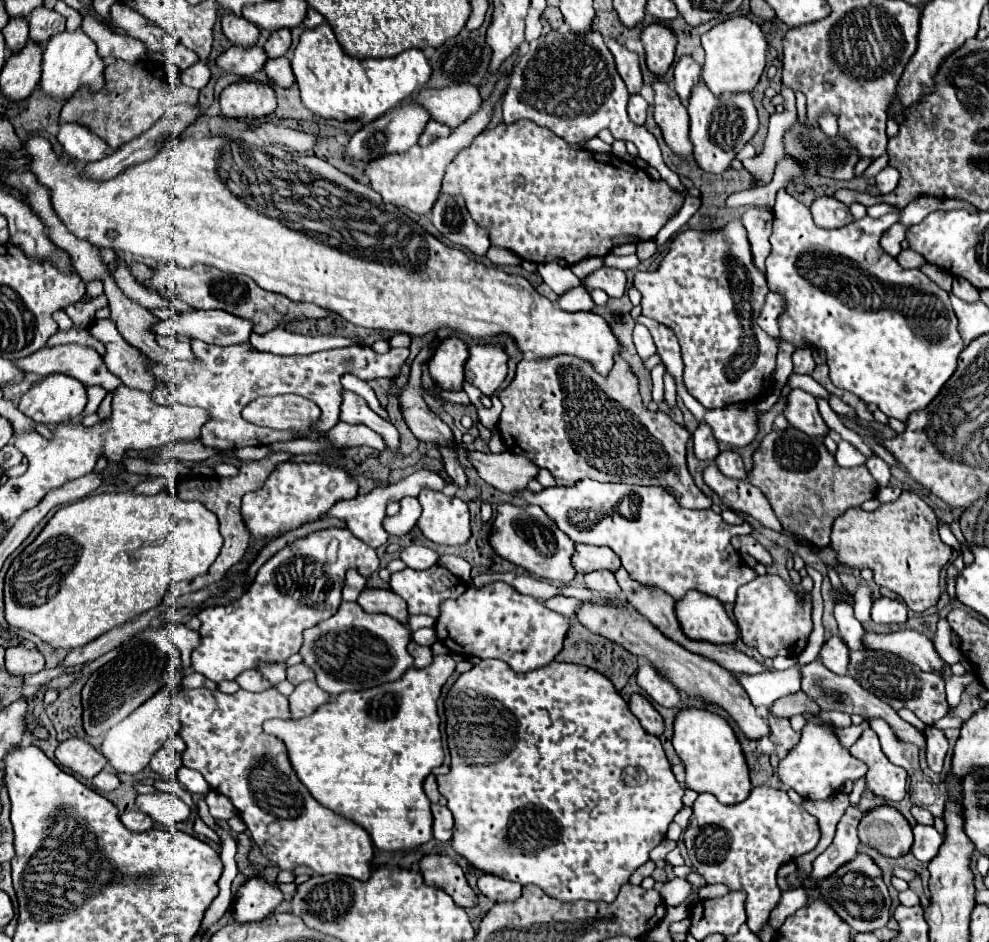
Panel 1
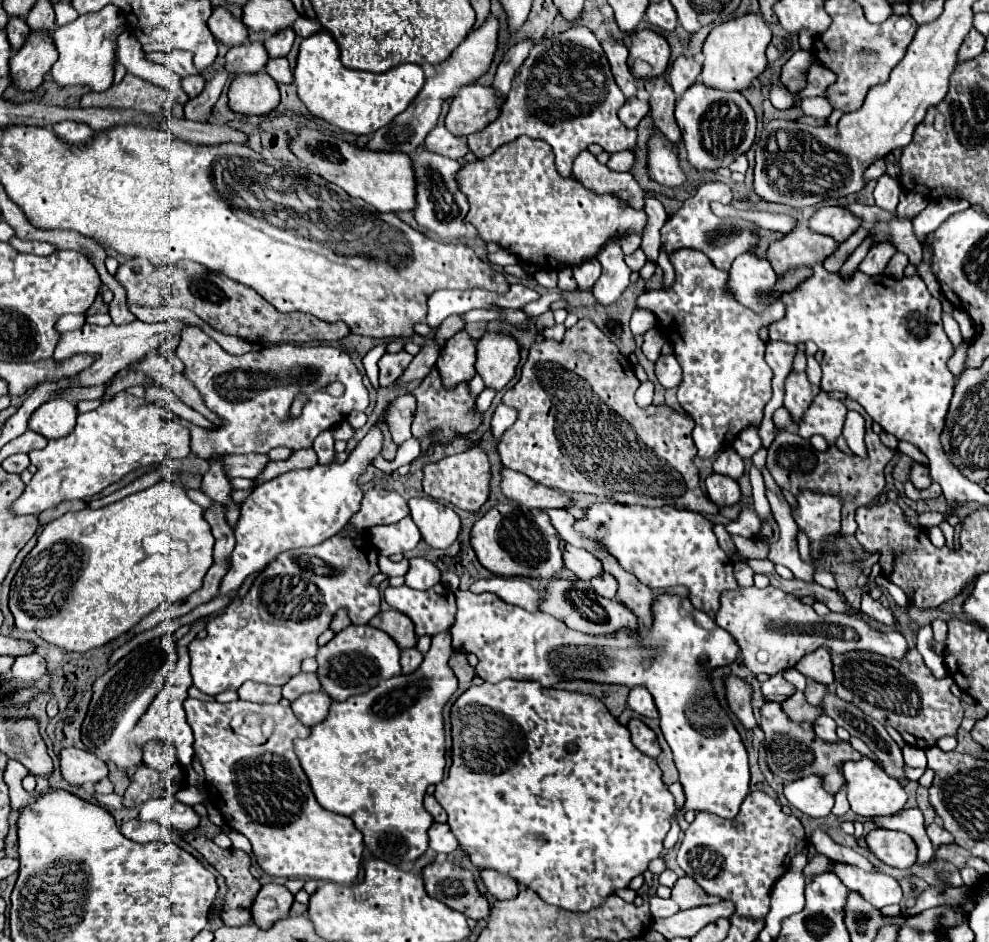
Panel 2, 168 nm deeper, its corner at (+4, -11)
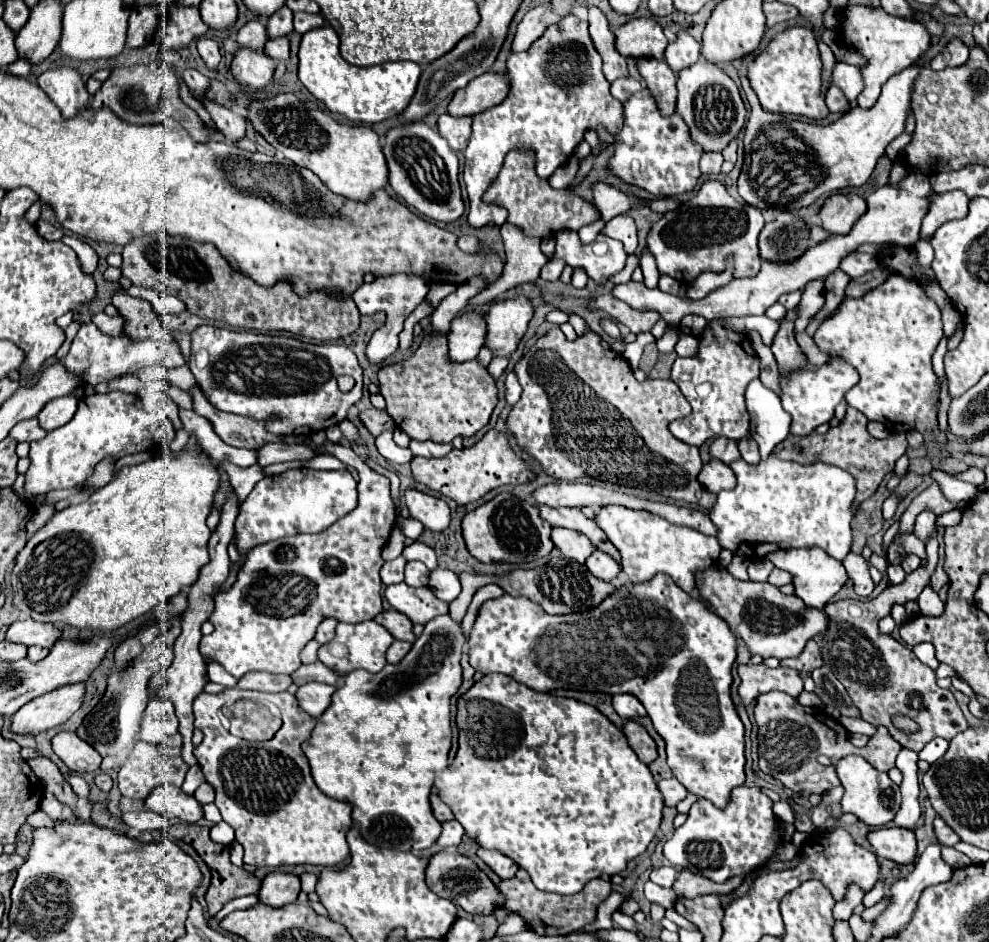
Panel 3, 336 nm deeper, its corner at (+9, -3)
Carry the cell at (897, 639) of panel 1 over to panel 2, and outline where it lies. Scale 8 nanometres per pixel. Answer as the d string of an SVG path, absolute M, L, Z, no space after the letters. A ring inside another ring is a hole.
M772 585L764 589L746 587L728 591L722 597L722 607L716 615L716 623L736 639L742 661L754 675L774 675L778 671L792 669L806 653L812 653L818 647L826 647L834 653L870 651L898 661L902 661L908 653L908 643L898 631L878 631L864 621L842 613L820 617L810 605L804 605L798 597L774 589Z

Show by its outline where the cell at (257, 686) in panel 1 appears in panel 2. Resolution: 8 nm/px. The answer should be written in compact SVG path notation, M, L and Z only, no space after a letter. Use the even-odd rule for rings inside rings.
M246 681L238 689L238 695L240 695L240 699L254 701L254 703L278 703L282 699L280 687L264 685L264 683L254 683L254 681Z

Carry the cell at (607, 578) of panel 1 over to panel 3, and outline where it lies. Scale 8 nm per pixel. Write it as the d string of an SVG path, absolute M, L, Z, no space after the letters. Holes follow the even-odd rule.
M593 551L593 553L587 557L585 565L587 565L587 569L589 569L593 575L597 575L599 579L605 579L605 581L615 579L615 577L621 573L619 563L617 563L613 557L609 557L607 553L603 553L603 551Z

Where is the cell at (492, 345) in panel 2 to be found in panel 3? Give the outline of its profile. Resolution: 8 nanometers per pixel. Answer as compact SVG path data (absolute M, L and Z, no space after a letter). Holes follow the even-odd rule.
M513 297L513 299L503 299L491 303L487 311L487 345L491 347L493 355L509 355L517 349L517 343L527 331L527 323L533 317L533 305L527 297Z

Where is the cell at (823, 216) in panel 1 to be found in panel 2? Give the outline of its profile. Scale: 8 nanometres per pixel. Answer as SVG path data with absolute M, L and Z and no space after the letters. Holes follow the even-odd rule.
M820 207L810 217L808 227L814 233L830 235L838 243L842 243L860 227L860 223L862 221L858 217L854 217L854 215L850 215L850 211L846 211L844 207Z

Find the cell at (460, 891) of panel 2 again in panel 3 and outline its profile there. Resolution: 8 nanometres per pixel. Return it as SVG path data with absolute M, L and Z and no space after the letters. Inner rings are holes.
M441 851L431 857L427 865L427 885L433 893L449 901L455 901L471 915L477 915L477 913L489 915L505 903L501 891L493 885L493 881L469 857L463 857L457 851Z

